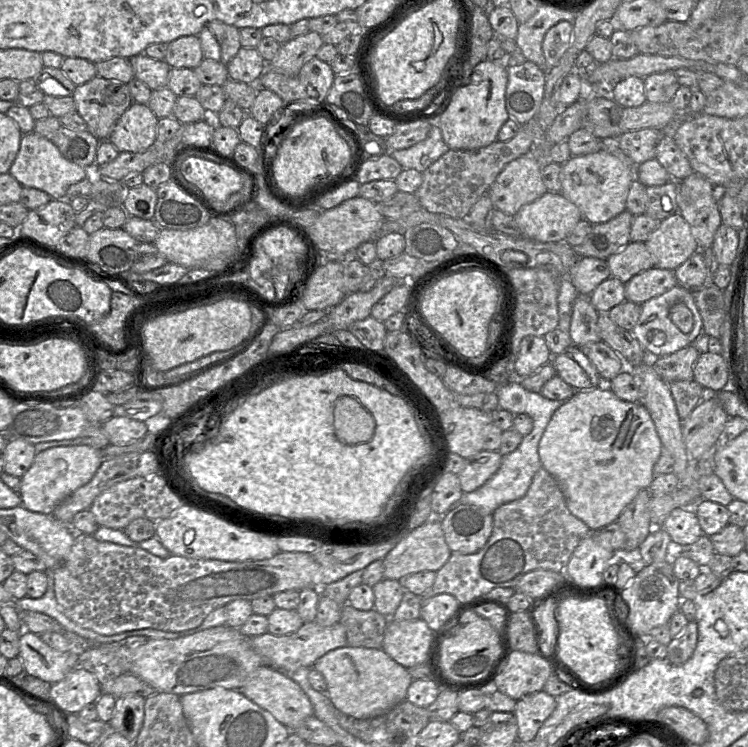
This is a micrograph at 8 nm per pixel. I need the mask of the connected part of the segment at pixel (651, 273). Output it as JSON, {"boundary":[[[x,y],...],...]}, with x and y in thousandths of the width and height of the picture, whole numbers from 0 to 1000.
{"boundary":[[[872,357],[849,369],[836,379],[836,399],[850,407],[860,407],[904,383],[901,363]]]}

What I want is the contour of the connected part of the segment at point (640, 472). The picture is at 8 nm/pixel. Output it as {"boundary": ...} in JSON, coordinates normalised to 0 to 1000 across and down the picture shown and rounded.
{"boundary":[[[807,513],[791,522],[769,523],[767,527],[741,552],[719,596],[719,608],[723,622],[745,644],[758,680],[770,693],[779,697],[789,711],[798,711],[820,699],[824,699],[834,680],[861,655],[868,651],[874,640],[873,627],[880,613],[886,606],[882,586],[876,574],[876,569],[865,548],[854,538],[837,538],[828,534]]]}

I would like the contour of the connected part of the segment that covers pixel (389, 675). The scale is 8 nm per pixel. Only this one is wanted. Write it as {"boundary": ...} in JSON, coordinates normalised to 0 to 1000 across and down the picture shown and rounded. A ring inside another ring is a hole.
{"boundary":[[[453,866],[428,880],[417,896],[433,906],[436,930],[453,952],[477,963],[512,957],[543,937],[552,909],[544,894],[527,885],[511,867]]]}

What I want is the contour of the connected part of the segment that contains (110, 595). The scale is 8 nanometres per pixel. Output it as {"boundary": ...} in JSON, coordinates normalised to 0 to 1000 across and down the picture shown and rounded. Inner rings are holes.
{"boundary":[[[102,715],[91,748],[71,763],[76,807],[90,827],[103,837],[138,851],[186,842],[239,846],[266,838],[286,815],[314,803],[338,803],[384,790],[418,786],[418,771],[426,763],[416,740],[374,739],[364,747],[332,751],[250,747],[227,743],[214,747],[191,735],[148,726],[134,726],[124,716]]]}

